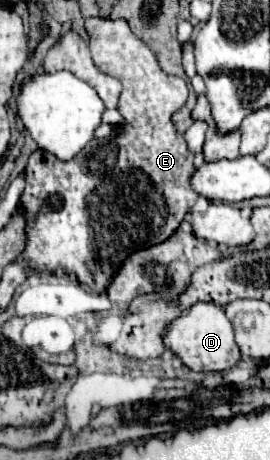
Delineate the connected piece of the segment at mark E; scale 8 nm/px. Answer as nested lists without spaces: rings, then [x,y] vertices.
[[[86,19],[84,27],[90,37],[88,45],[94,63],[98,63],[98,67],[108,75],[116,77],[124,87],[120,97],[128,99],[120,99],[118,103],[124,121],[112,137],[90,141],[70,161],[60,161],[42,149],[36,149],[30,155],[24,169],[26,189],[20,197],[20,205],[28,215],[28,245],[22,257],[32,265],[32,271],[56,271],[56,267],[64,267],[64,271],[74,273],[80,283],[100,293],[106,289],[112,273],[116,273],[116,265],[120,265],[132,249],[144,249],[166,241],[196,203],[198,195],[188,183],[194,169],[194,153],[188,149],[184,135],[180,135],[172,123],[172,115],[188,97],[188,89],[184,89],[186,81],[164,73],[150,45],[134,35],[124,19]]]

